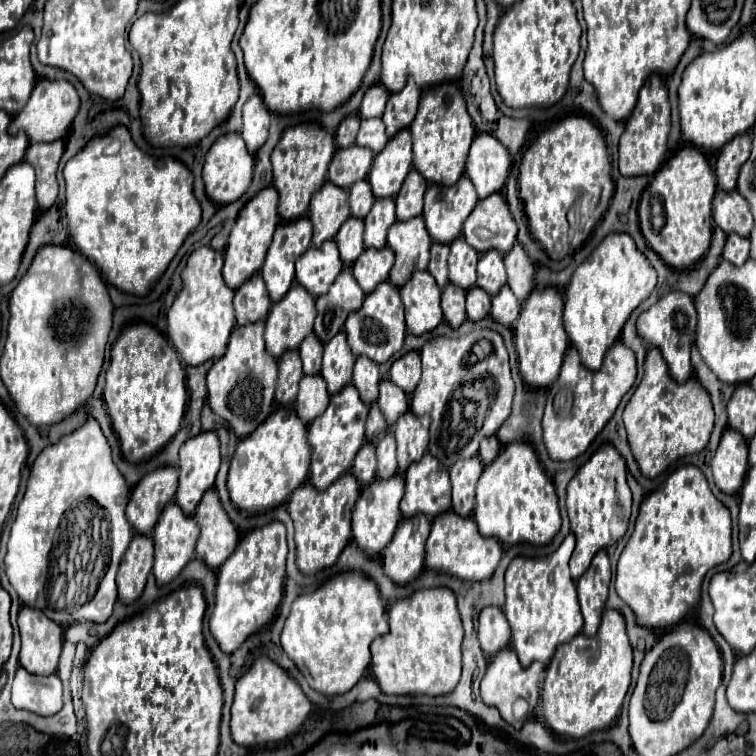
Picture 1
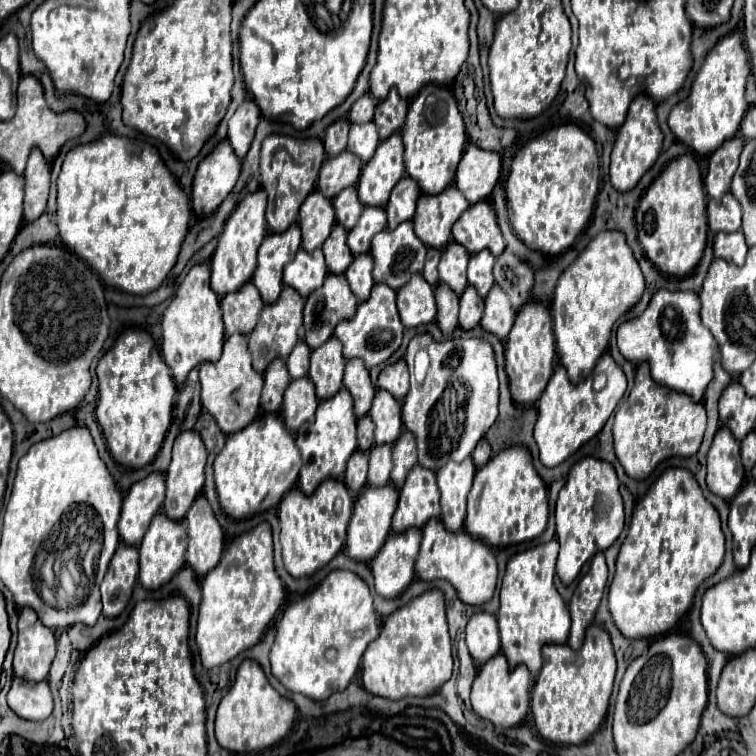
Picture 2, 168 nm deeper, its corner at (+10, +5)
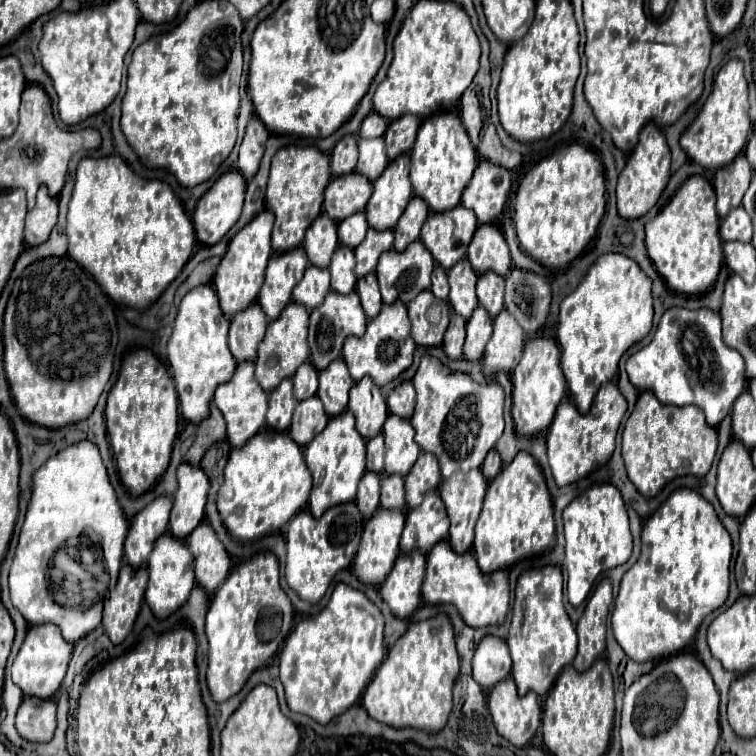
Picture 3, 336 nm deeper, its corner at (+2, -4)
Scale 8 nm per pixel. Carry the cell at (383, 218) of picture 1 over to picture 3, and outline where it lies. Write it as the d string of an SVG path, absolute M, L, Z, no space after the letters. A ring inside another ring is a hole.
M369 227L365 241L355 249L355 273L359 277L363 277L363 275L375 271L379 255L391 247L393 247L393 231L391 229L377 231L377 229Z

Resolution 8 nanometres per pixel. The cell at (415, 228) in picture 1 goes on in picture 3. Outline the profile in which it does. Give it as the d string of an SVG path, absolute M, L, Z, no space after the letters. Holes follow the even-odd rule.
M413 241L405 249L405 253L397 253L395 249L389 249L389 251L381 253L375 273L377 273L377 279L379 279L383 303L393 303L395 299L399 299L407 305L409 301L413 301L413 297L417 297L417 293L431 287L433 267L435 267L435 261L433 261L431 253L425 249L425 245L421 241Z

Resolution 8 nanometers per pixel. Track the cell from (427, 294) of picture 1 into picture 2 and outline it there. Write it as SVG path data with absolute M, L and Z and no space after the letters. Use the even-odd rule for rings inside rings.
M421 274L413 276L413 280L409 284L405 284L403 288L397 290L397 308L399 308L399 316L405 328L415 328L421 324L429 324L435 320L435 290L433 286L425 284L425 278Z

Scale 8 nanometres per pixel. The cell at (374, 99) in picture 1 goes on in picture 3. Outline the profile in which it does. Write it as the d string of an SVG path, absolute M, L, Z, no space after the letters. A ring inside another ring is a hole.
M369 113L369 117L363 119L361 123L361 131L359 131L359 137L363 139L375 139L375 137L381 137L387 129L387 121L385 117L381 117L379 113Z

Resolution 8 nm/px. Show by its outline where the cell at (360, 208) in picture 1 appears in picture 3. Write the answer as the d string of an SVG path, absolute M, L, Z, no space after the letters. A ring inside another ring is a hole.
M357 211L353 215L349 215L347 219L343 219L339 225L337 225L337 233L339 233L339 243L341 245L347 245L351 249L355 249L363 239L365 239L365 233L369 229L369 223L365 219L365 213L363 211Z

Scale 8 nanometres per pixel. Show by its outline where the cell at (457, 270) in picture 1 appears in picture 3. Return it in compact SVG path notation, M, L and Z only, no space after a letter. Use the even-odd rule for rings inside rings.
M467 259L457 261L453 269L449 269L449 305L455 313L461 317L469 319L473 309L477 307L477 295L475 295L475 285L477 285L477 273L469 265Z

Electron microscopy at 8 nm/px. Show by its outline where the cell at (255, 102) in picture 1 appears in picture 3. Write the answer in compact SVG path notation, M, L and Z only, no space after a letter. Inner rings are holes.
M253 115L247 123L245 137L243 137L243 143L241 143L241 149L239 149L239 161L237 161L237 167L239 167L239 171L243 173L245 179L251 179L255 175L259 161L263 157L263 151L265 151L267 139L269 139L269 131Z

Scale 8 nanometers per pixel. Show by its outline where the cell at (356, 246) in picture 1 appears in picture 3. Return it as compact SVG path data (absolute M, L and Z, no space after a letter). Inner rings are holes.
M339 245L331 257L329 263L329 271L331 271L331 289L337 293L351 293L355 291L357 285L357 275L355 275L355 257L353 257L353 249Z

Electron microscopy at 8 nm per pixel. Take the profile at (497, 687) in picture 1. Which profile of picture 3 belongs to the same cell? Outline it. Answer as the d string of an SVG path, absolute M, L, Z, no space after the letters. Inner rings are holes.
M511 677L489 691L489 711L499 735L517 747L527 745L541 723L539 695L527 693L521 697Z

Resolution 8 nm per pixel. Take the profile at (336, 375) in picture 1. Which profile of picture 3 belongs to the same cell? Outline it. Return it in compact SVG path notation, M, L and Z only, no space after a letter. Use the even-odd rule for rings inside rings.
M343 357L329 363L327 369L319 371L317 397L323 401L325 413L329 417L335 417L337 413L347 411L347 397L349 397L349 389L353 383L355 381L353 381Z

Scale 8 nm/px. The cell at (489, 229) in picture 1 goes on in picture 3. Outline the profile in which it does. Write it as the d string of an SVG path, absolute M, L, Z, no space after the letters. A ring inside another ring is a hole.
M479 225L473 241L469 243L467 259L479 275L485 271L495 271L505 277L511 269L511 257L501 229L497 225Z

